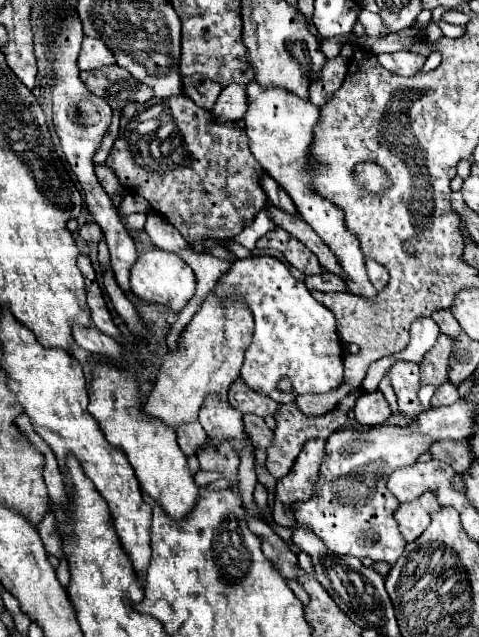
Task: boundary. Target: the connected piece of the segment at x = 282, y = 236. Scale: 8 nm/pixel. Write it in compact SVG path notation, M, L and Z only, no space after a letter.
M274 227L262 239L258 239L256 247L258 249L276 247L286 257L286 261L292 267L300 269L304 275L320 275L320 273L324 273L322 265L318 263L318 257L302 241L298 241L296 237L292 237L288 231L280 229L280 227Z

